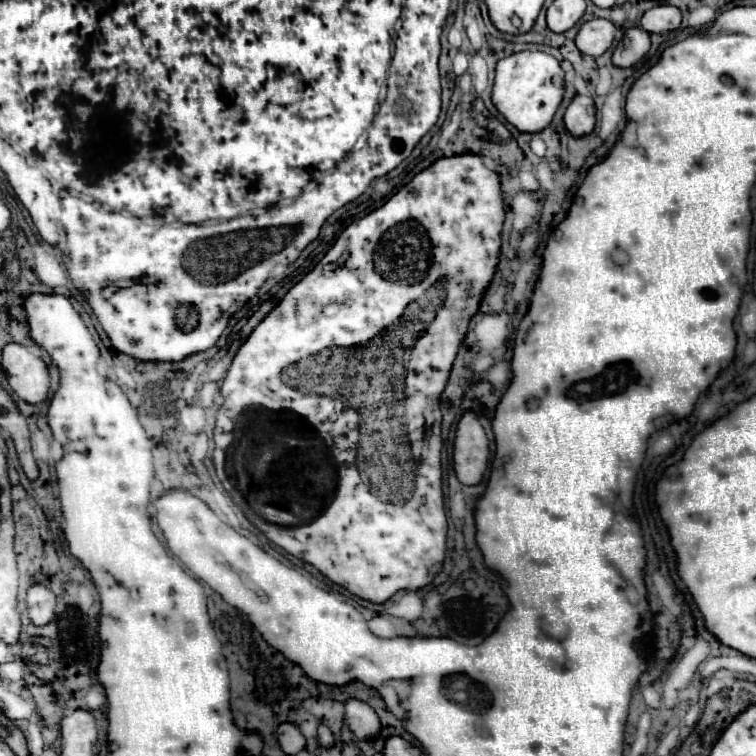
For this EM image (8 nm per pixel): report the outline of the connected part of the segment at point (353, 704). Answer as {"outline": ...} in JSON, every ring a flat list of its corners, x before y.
{"outline":[[349,699,345,703,345,723,359,739,371,739,379,735,381,729,377,713,359,699]]}

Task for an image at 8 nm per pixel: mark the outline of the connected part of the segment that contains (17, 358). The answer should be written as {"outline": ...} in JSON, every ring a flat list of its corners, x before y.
{"outline":[[19,343,3,349,1,367,7,373,9,387,27,403,41,403,49,393,47,365]]}

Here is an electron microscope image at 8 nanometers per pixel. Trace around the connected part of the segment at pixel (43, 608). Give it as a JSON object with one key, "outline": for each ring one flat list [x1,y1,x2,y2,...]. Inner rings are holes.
{"outline":[[33,585,27,591,27,609,29,609,29,619,33,625,43,627,47,625,53,615,55,615,55,595,43,585]]}

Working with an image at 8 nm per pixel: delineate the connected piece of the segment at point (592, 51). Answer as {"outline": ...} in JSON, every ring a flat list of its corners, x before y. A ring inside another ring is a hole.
{"outline":[[591,19,581,25,575,37,575,45,585,55,593,55,593,57,603,55,613,41,613,33,615,33,615,27,611,21]]}

